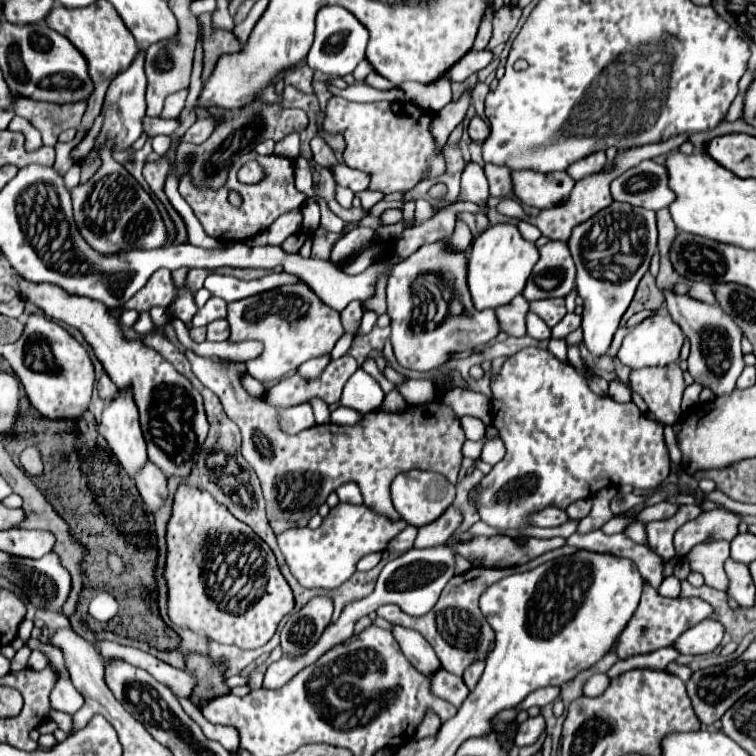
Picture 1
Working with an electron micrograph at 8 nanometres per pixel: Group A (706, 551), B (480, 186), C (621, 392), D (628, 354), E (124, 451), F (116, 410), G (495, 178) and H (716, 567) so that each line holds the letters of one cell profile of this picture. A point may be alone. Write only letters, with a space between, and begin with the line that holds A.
A H
B
C
D
E F
G

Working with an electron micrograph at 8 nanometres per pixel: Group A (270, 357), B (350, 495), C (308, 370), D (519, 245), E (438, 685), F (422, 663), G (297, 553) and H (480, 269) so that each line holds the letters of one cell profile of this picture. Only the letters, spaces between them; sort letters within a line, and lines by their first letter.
A
B
C
D H
E
F
G

